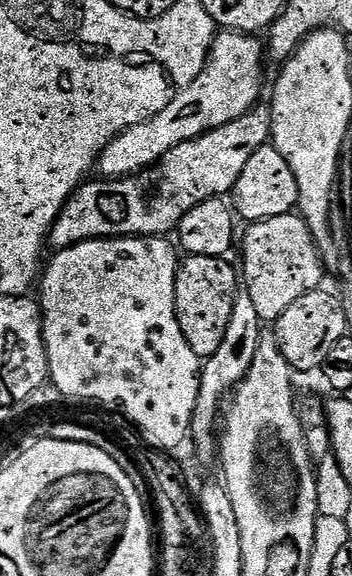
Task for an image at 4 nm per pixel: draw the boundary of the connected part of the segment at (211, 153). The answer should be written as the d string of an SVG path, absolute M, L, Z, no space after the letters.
M255 107L250 112L240 115L240 119L224 127L216 127L191 141L182 140L180 147L172 147L172 151L165 153L156 165L158 182L154 185L156 191L151 202L150 189L141 181L143 179L141 176L87 180L75 189L66 206L60 211L60 215L55 219L48 234L49 244L51 246L54 244L53 248L60 250L72 247L81 241L91 241L101 237L160 237L173 234L178 224L184 219L184 215L192 211L192 207L213 197L225 198L233 194L234 185L240 179L240 171L244 171L248 159L252 159L252 155L256 155L256 151L260 151L260 147L264 147L269 141L269 108Z

